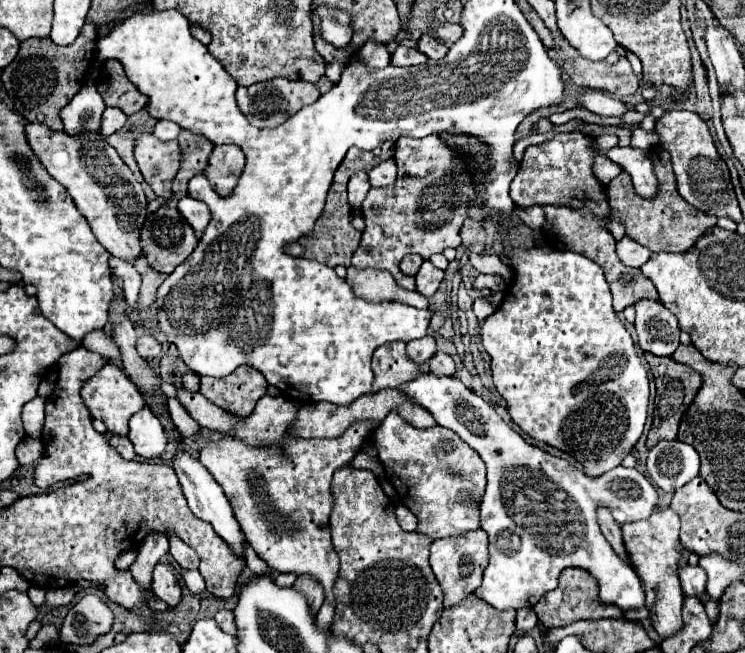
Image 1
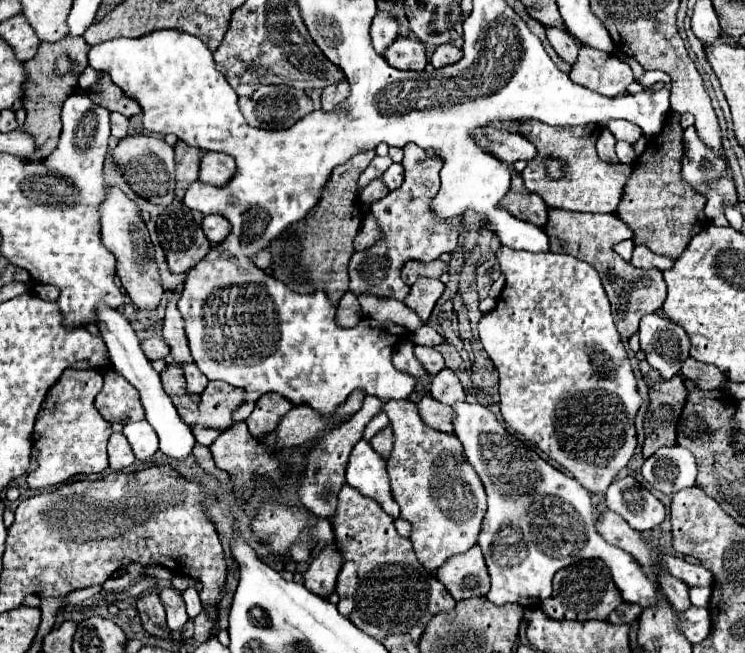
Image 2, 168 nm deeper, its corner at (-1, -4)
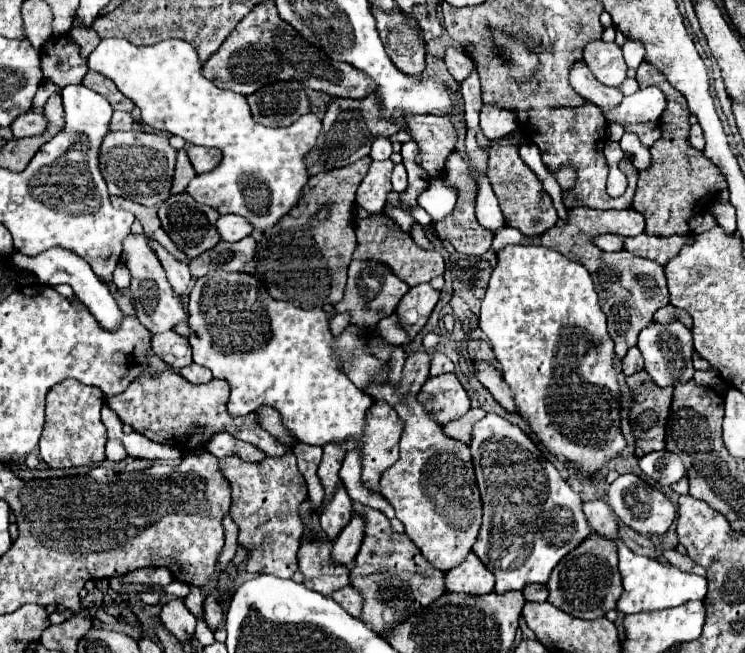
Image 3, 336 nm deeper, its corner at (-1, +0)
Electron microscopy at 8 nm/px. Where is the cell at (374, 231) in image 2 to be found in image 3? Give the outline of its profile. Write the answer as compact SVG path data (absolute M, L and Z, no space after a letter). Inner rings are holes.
M371 214L363 220L357 220L355 234L357 234L357 248L353 252L355 258L373 258L373 260L385 262L387 266L391 266L393 274L397 274L409 286L431 282L431 278L443 276L445 272L445 262L439 252L427 252L419 248L413 242L413 238L401 232L399 226L393 220L389 220L385 214Z

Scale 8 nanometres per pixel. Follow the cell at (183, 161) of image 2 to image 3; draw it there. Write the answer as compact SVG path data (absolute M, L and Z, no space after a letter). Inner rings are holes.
M181 148L177 152L177 164L175 164L175 178L173 178L173 188L171 192L173 194L179 194L179 192L185 192L187 184L197 176L197 172L193 170L191 162L189 162L189 156L185 152L185 148Z

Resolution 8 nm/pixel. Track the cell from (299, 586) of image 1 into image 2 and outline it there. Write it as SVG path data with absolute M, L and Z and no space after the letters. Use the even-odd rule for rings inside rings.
M331 542L309 564L309 568L303 576L305 586L311 592L327 598L329 592L335 590L335 582L337 582L337 574L341 570L341 562L343 562L343 558L341 558L339 546L337 546L337 542Z

